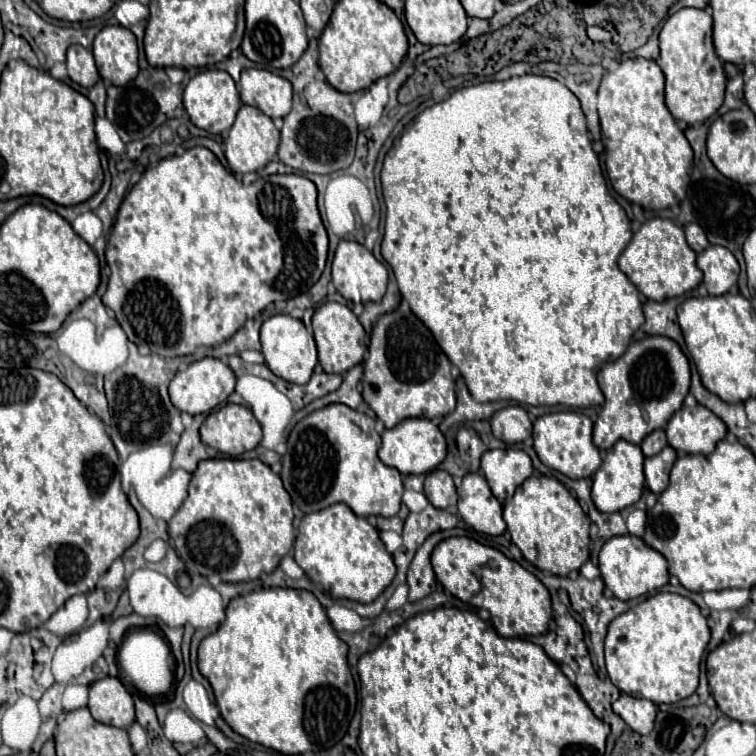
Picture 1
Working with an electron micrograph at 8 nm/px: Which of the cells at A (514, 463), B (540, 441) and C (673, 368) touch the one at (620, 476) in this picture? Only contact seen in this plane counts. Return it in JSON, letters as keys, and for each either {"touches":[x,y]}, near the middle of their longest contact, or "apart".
{"A":"apart","B":{"touches":[600,465]},"C":{"touches":[625,440]}}

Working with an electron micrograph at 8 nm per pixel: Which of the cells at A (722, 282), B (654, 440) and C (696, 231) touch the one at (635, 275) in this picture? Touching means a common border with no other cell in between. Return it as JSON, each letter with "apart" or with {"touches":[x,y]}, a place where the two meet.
{"A":{"touches":[699,267]},"B":"apart","C":{"touches":[687,241]}}

